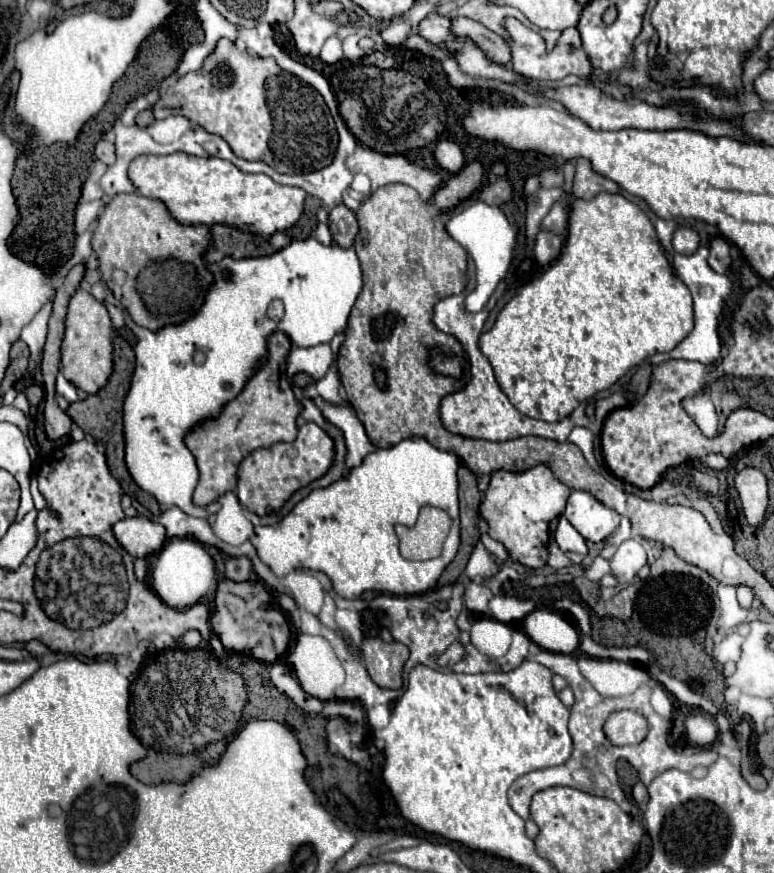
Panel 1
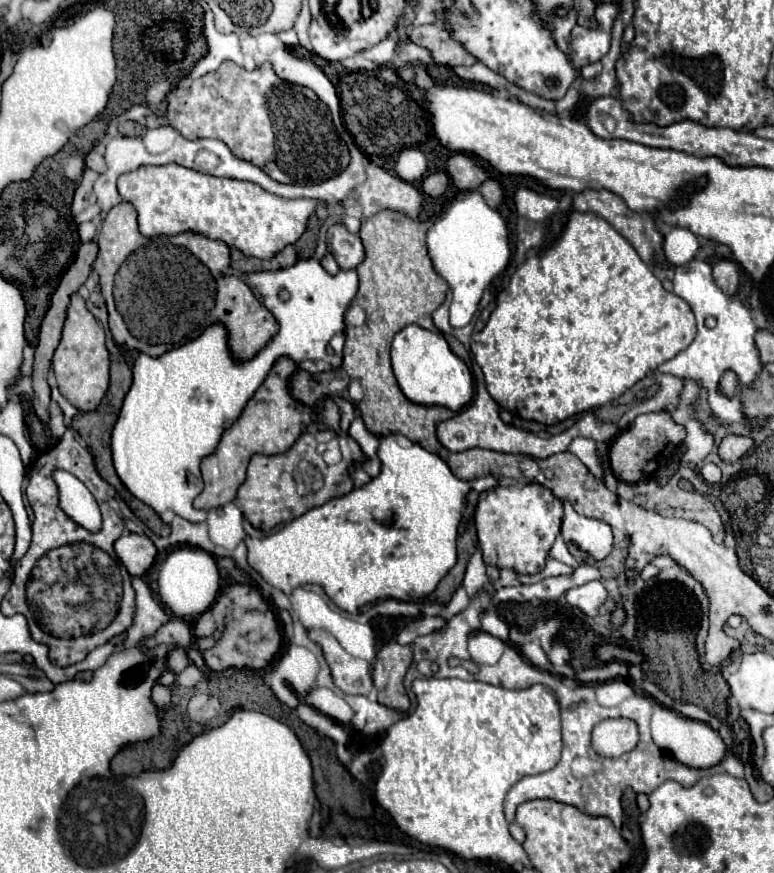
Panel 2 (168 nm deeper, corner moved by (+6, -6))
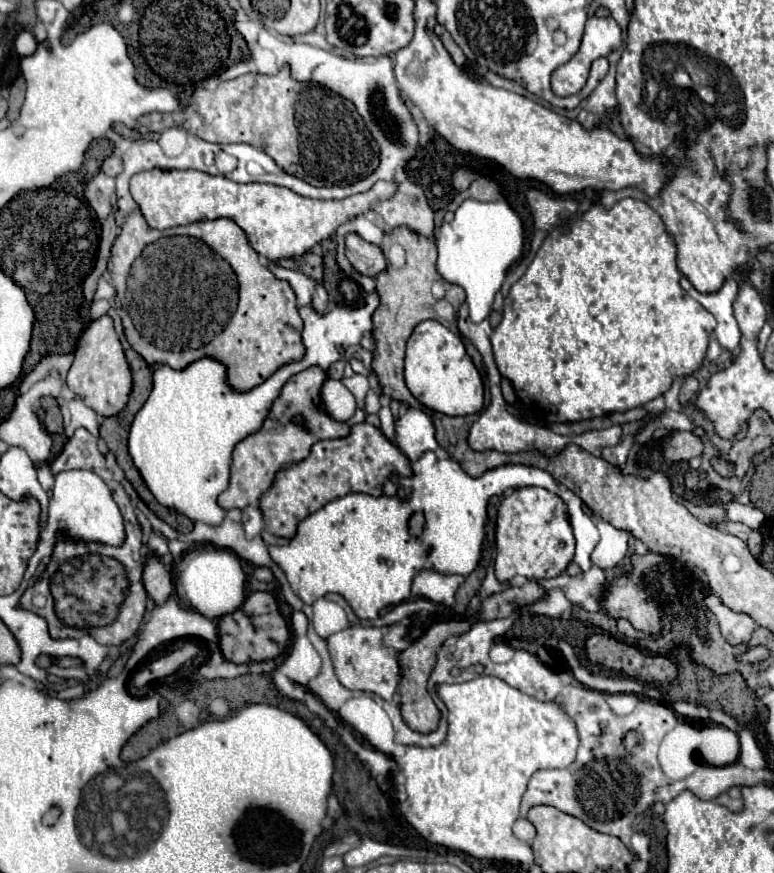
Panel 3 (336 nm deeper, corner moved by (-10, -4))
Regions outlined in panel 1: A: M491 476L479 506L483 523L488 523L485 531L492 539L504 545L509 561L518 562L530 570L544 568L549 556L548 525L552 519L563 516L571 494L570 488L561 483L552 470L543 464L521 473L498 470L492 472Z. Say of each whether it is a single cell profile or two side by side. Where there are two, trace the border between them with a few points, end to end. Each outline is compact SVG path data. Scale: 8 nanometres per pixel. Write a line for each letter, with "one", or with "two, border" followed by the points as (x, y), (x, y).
A: one

